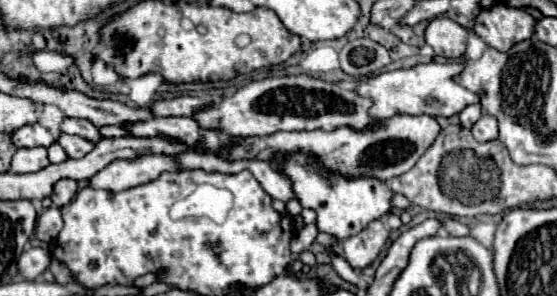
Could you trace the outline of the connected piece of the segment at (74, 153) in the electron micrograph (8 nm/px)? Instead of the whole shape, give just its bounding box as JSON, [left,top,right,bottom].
[56,133,94,159]

